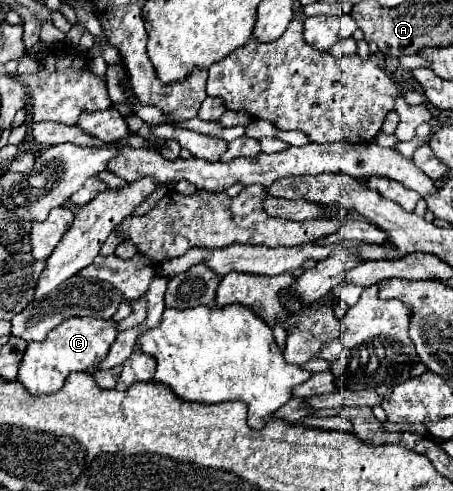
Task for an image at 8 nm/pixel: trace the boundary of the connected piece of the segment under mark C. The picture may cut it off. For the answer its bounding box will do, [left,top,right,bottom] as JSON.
[18,317,118,395]

